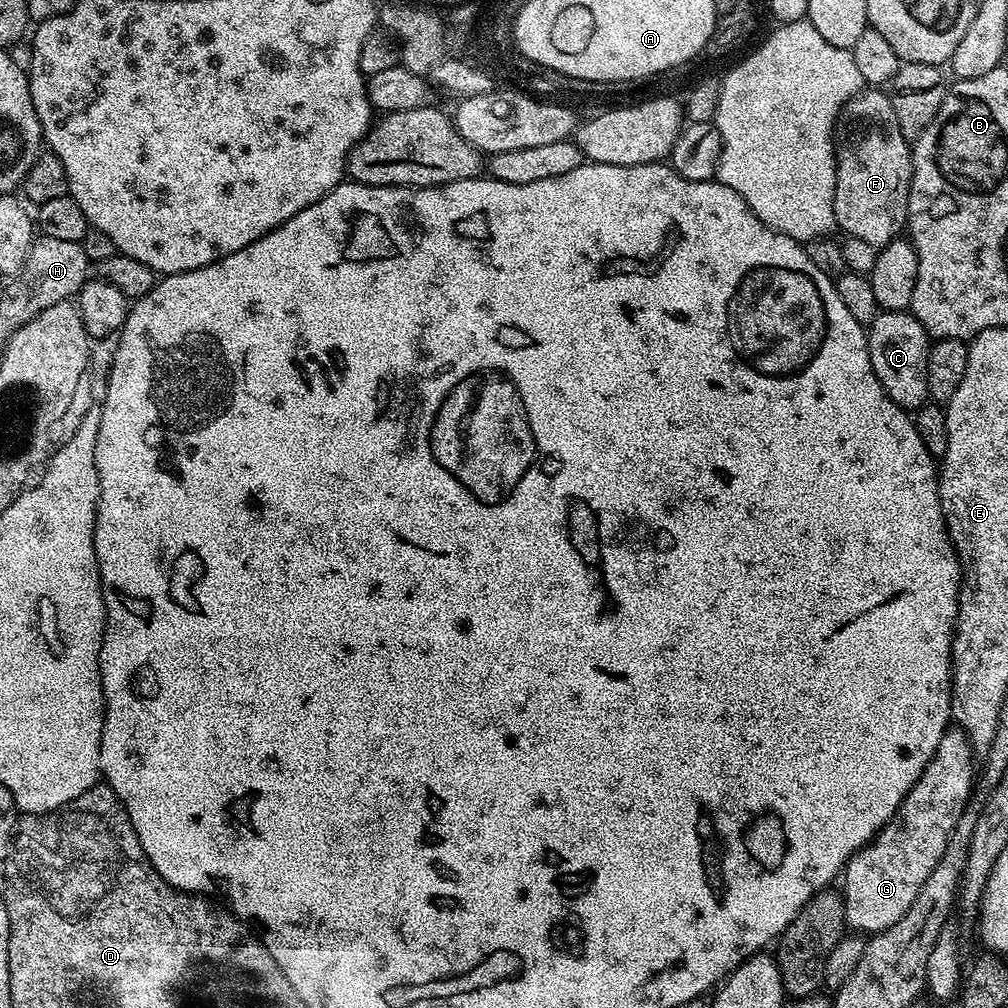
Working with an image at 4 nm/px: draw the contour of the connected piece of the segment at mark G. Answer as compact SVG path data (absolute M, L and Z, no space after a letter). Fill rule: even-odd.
M959 726L949 727L942 742L938 742L934 758L926 766L926 770L922 770L918 782L914 782L912 789L905 794L904 801L900 803L900 809L896 811L892 821L848 861L842 873L844 922L853 933L884 932L894 926L894 922L898 922L898 918L902 918L906 910L910 910L914 898L918 898L918 890L922 890L922 882L926 882L926 878L930 878L930 870L938 866L938 858L942 858L958 818L969 807L968 795L972 792L972 756L974 757L974 749L964 729Z

